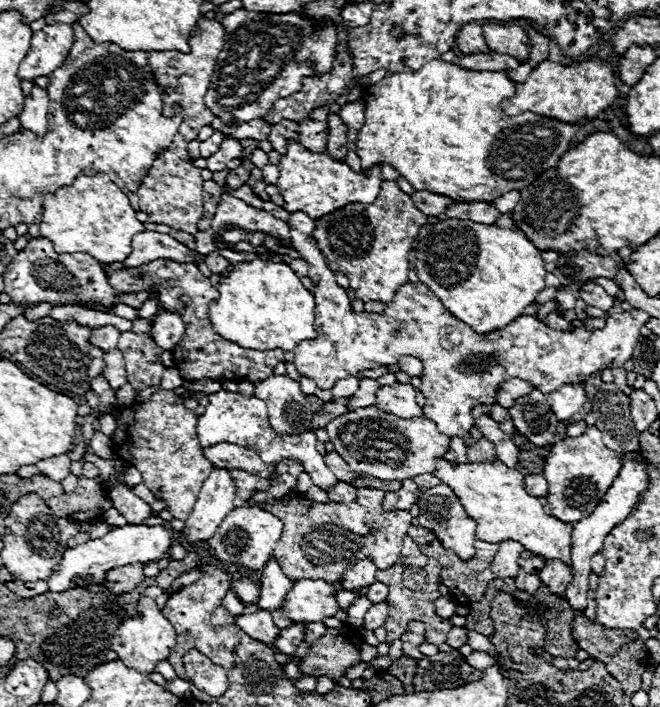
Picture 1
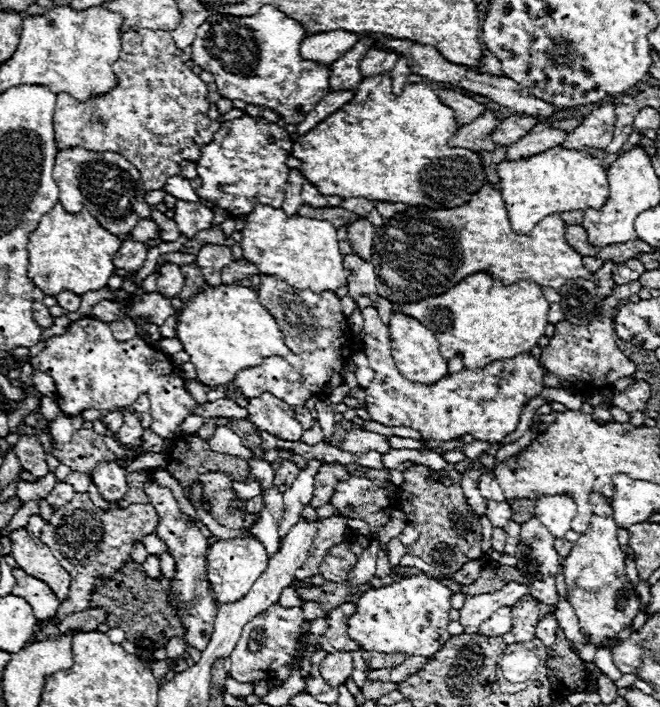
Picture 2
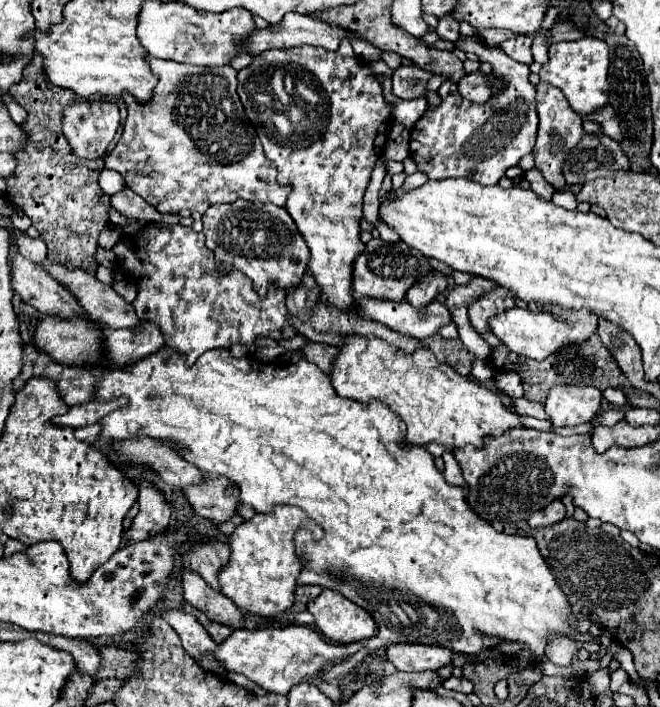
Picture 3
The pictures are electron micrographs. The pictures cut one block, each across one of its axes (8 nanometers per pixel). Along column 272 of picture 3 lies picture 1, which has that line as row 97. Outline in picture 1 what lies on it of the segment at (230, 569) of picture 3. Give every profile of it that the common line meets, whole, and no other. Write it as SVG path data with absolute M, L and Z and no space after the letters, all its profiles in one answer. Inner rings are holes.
M588 58L582 62L574 62L570 66L544 60L528 74L526 82L516 84L516 94L502 102L502 110L508 116L518 116L522 112L536 112L574 124L584 116L594 120L598 112L612 106L616 96L618 90L614 84L614 70L612 64L606 60Z

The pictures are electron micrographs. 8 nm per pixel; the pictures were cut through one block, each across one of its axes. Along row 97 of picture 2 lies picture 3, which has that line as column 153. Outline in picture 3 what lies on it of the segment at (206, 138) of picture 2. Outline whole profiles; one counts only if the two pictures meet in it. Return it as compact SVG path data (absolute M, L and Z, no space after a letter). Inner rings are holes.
M150 56L148 62L152 72L158 76L158 86L154 88L154 96L148 104L138 104L132 94L122 96L128 108L128 118L116 148L104 156L106 168L120 172L126 186L162 214L180 212L184 208L204 214L218 202L234 202L238 198L286 206L290 186L278 184L278 170L274 170L274 162L266 158L256 130L244 114L236 94L236 70L232 66L204 68L180 64L158 60L154 56Z

